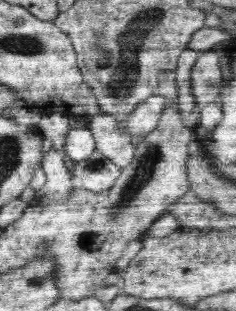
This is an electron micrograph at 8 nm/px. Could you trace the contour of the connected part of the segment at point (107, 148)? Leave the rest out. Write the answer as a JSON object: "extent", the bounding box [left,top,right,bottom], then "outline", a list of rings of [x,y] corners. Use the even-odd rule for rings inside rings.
{"extent":[88,113,136,169],"outline":[[[98,113],[88,120],[88,127],[92,131],[96,149],[116,166],[122,169],[134,160],[136,146],[132,144],[131,134],[122,127],[122,123],[118,119],[114,119],[110,114]]]}

